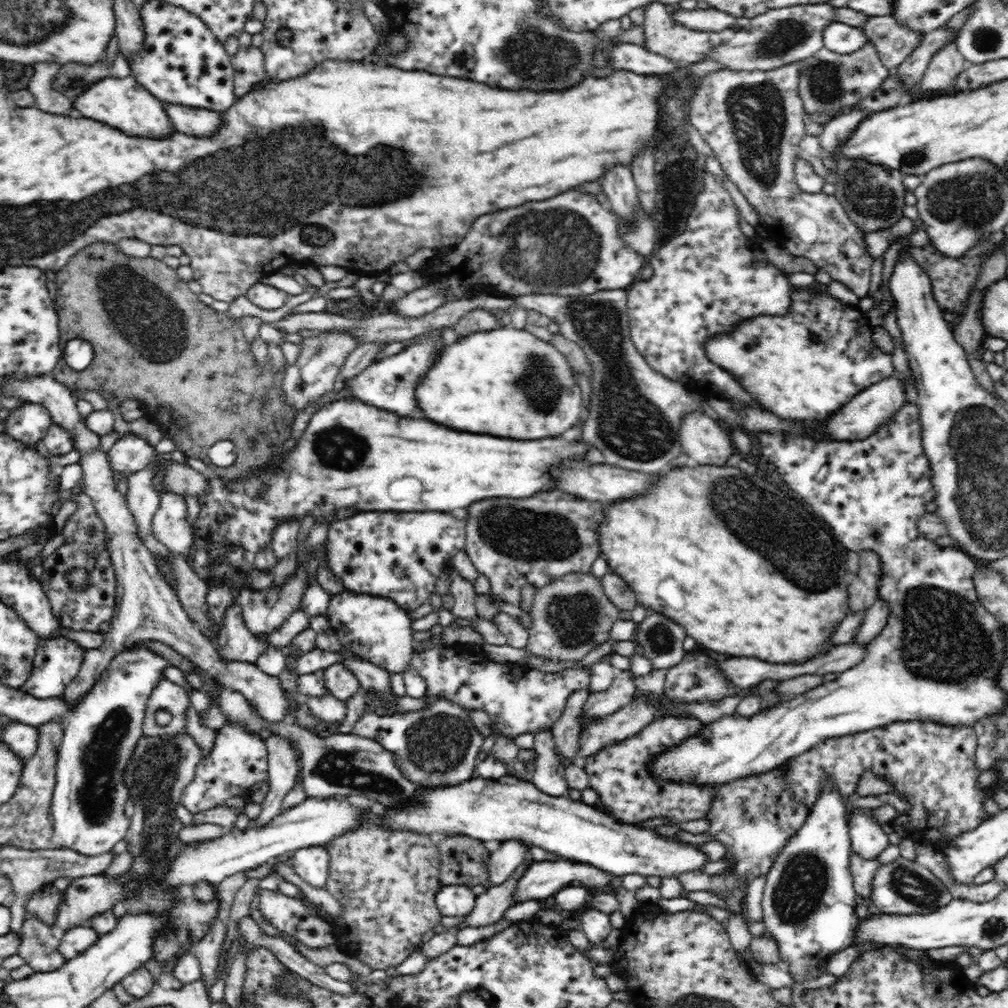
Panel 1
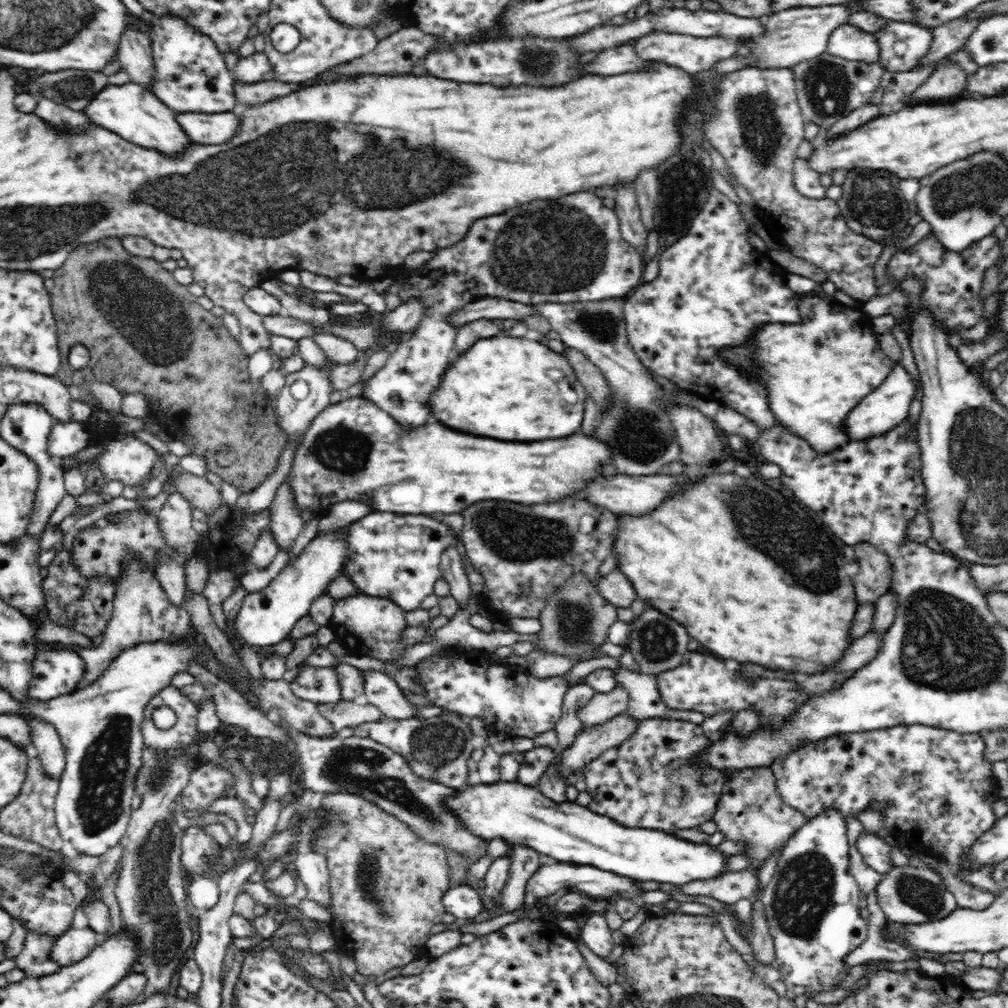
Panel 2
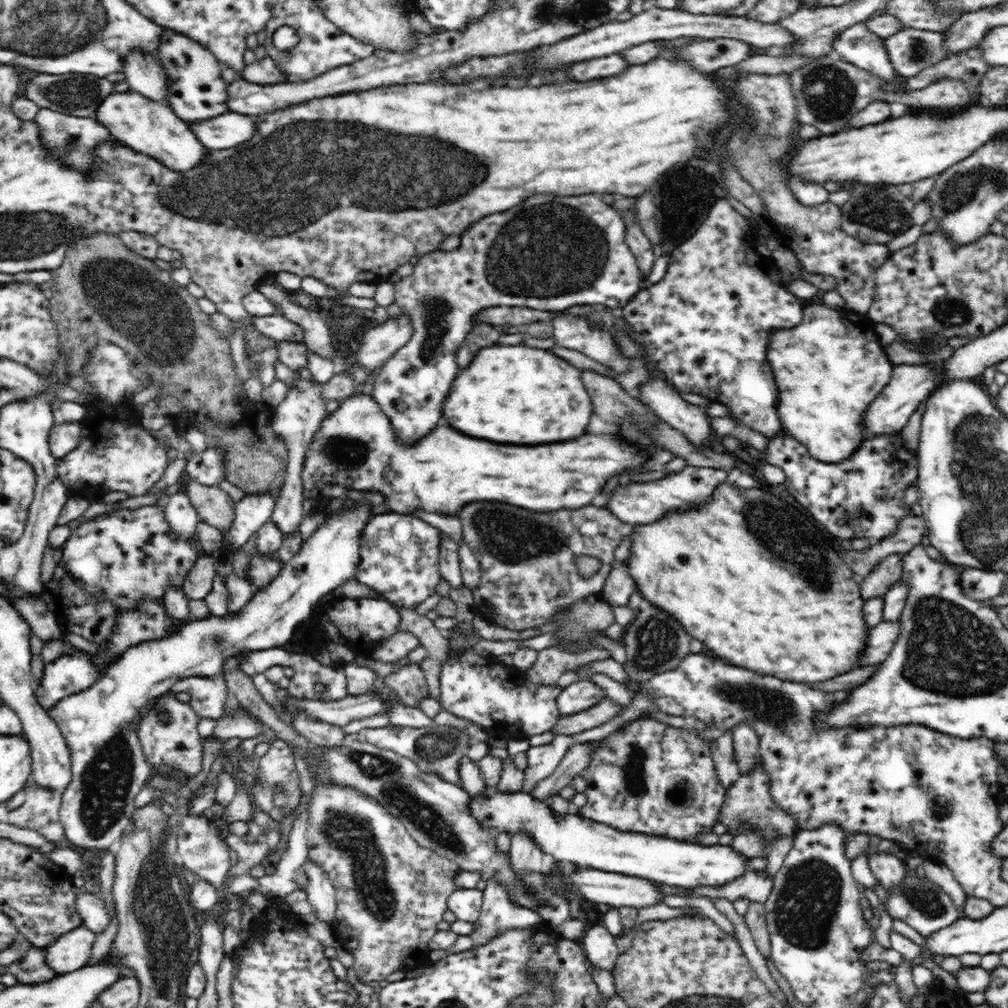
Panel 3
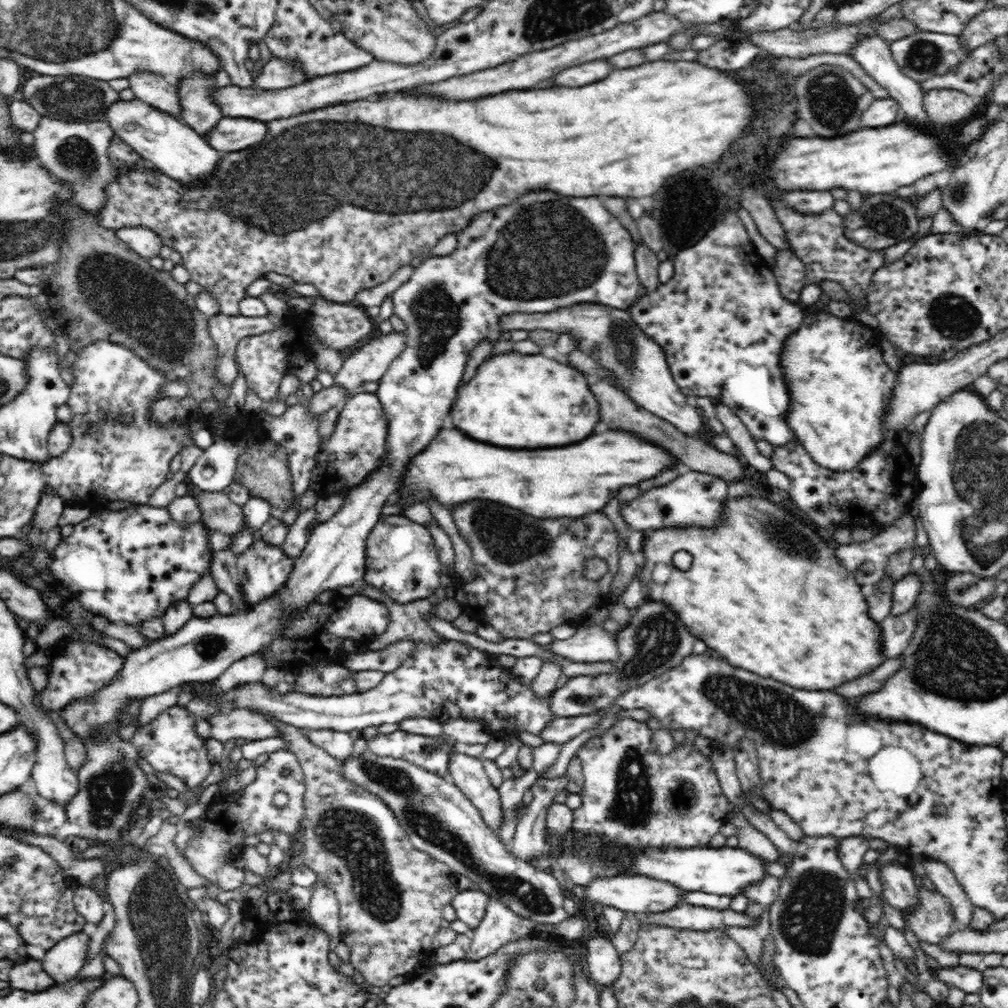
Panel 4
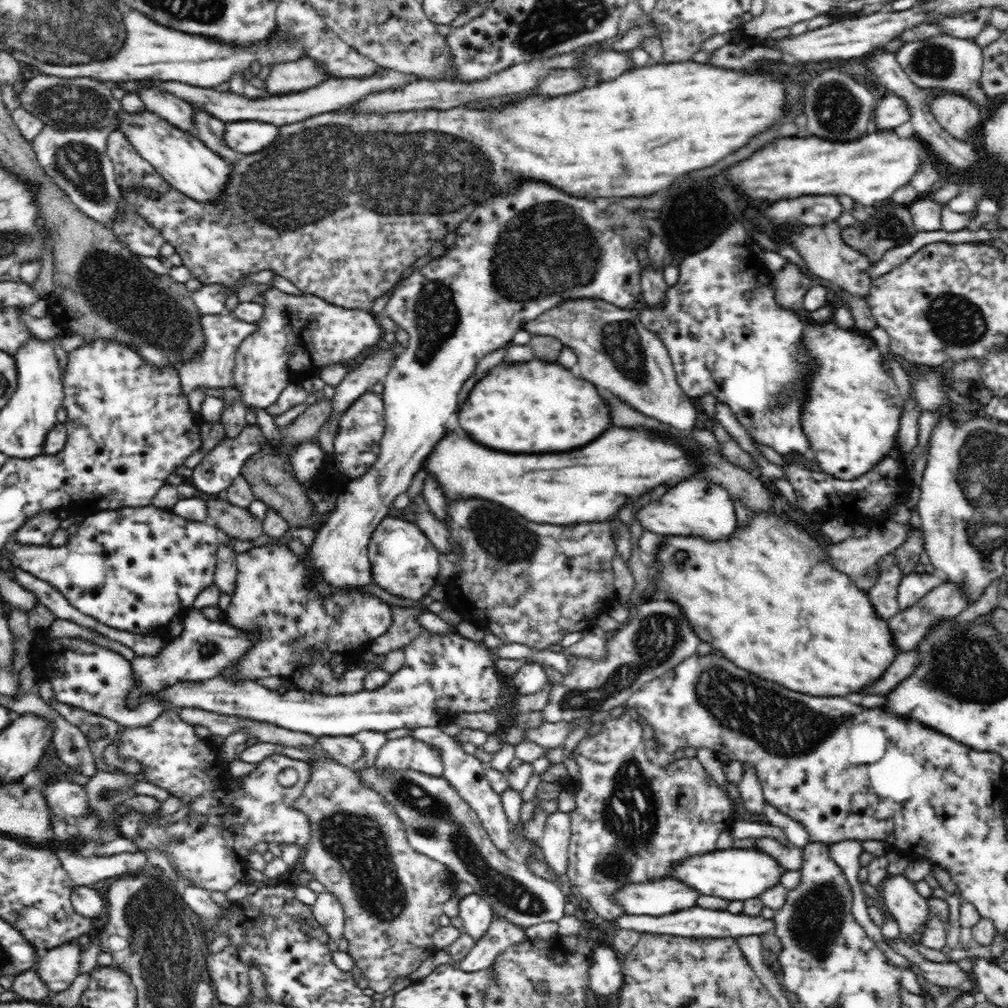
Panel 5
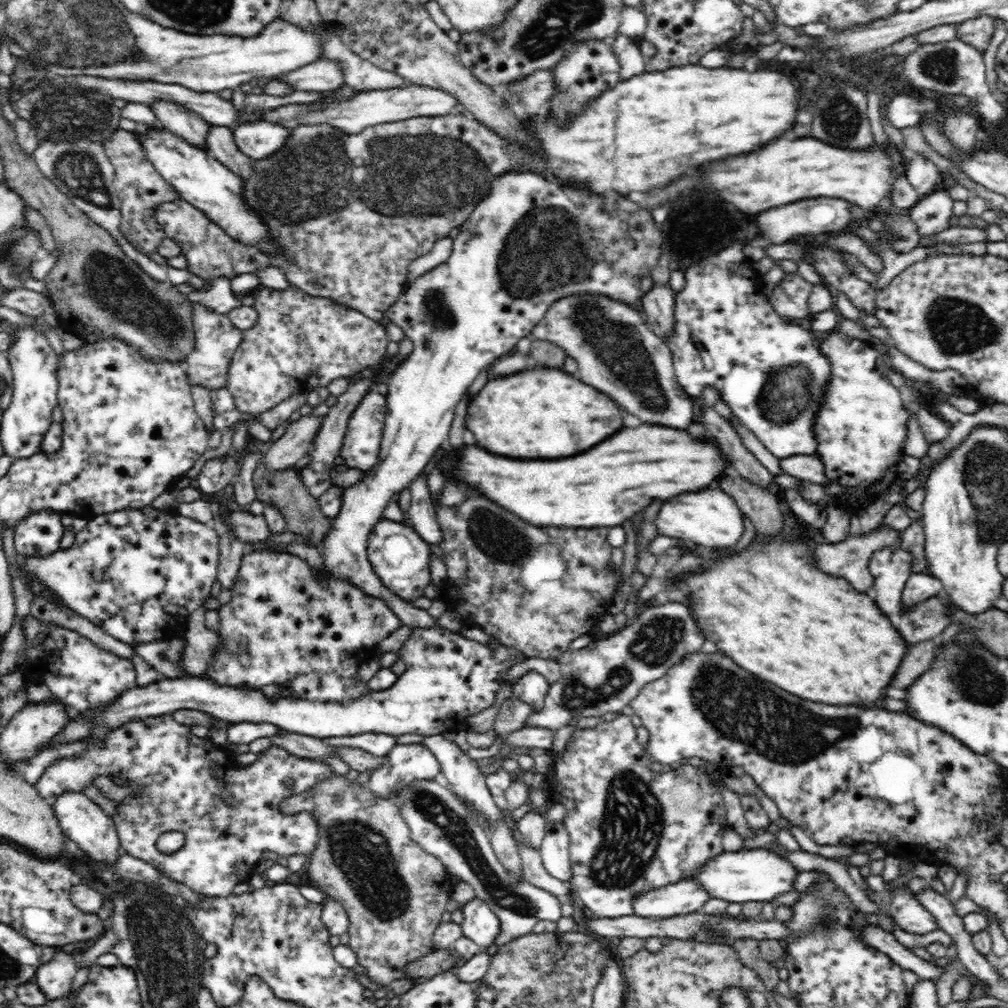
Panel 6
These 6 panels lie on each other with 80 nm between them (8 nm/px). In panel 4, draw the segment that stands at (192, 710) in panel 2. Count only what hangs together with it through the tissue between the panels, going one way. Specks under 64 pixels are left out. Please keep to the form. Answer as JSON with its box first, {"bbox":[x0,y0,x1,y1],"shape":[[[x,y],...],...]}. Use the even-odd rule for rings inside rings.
{"bbox":[131,706,212,786],"shape":[[[170,706],[164,712],[160,712],[152,722],[139,727],[131,738],[131,743],[154,770],[168,772],[180,778],[186,786],[198,786],[204,784],[208,778],[212,763],[208,759],[205,739],[196,732],[196,715],[190,711],[190,707]]]}

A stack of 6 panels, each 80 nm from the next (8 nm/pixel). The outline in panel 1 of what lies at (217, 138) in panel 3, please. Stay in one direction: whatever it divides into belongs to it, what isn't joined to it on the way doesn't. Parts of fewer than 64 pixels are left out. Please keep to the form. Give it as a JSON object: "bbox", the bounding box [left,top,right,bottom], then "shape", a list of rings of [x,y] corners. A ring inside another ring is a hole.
{"bbox":[162,102,224,138],"shape":[[[162,102],[162,105],[175,130],[188,136],[198,138],[212,136],[220,130],[224,120],[220,113],[212,110],[181,106],[181,104],[165,104],[165,102]]]}

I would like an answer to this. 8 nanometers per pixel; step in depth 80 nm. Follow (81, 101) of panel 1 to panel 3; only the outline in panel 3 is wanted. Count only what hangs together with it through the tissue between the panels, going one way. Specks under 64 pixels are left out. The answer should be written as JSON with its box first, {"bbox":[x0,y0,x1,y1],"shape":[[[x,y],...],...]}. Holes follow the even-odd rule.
{"bbox":[94,90,210,173],"shape":[[[129,90],[125,93],[108,94],[104,102],[98,104],[94,118],[108,128],[113,138],[133,148],[136,152],[151,156],[176,173],[186,173],[201,166],[206,154],[210,152],[210,149],[206,148],[192,133],[188,123],[185,123],[171,106],[154,102],[139,92]]]}

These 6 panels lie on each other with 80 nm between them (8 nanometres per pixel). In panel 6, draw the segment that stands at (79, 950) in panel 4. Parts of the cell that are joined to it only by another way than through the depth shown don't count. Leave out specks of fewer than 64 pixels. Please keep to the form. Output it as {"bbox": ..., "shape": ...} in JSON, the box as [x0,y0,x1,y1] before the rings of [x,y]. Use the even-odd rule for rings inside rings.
{"bbox":[34,949,76,1001],"shape":[[[57,949],[52,959],[38,968],[34,981],[48,1001],[61,999],[71,992],[76,971],[74,953]]]}

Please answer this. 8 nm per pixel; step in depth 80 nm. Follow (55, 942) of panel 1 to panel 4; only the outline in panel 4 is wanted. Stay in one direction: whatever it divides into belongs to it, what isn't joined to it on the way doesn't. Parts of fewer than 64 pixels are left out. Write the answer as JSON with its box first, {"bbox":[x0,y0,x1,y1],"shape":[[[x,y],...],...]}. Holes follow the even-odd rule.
{"bbox":[9,957,53,992],"shape":[[[29,957],[9,969],[9,986],[12,990],[43,992],[53,985],[52,977],[42,968],[41,961]]]}

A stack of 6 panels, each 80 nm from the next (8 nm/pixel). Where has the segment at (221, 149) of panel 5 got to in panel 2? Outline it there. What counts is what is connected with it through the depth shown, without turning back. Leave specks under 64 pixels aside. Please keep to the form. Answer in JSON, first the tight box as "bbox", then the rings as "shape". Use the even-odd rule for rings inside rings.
{"bbox":[144,12,239,114],"shape":[[[146,12],[144,18],[149,22],[152,63],[156,69],[156,78],[150,84],[151,92],[175,113],[216,114],[239,109],[234,96],[235,78],[214,41],[198,33],[179,16],[158,16]]]}

